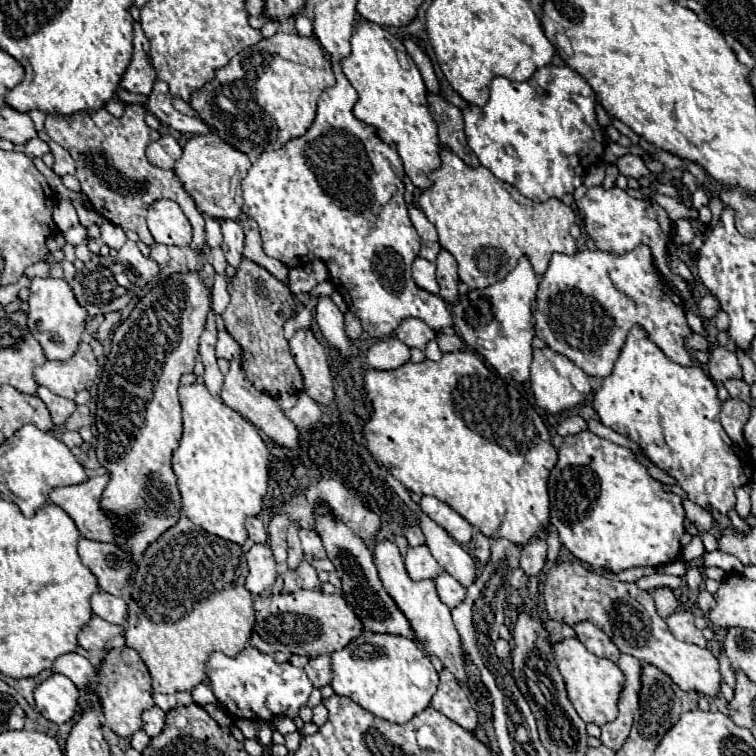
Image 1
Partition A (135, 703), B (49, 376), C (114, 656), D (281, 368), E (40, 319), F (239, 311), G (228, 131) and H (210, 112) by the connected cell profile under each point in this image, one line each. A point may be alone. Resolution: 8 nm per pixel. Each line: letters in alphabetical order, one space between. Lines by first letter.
A C
B
D F
E
G H

